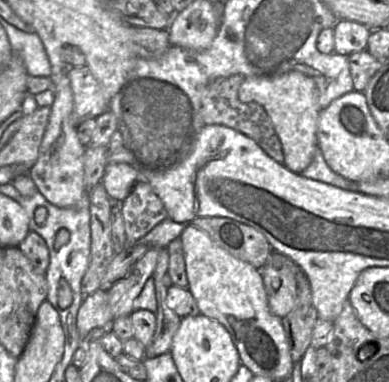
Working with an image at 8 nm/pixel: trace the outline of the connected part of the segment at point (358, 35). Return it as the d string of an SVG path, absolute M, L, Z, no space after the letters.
M338 20L333 31L334 52L348 56L366 50L372 30L355 21Z

